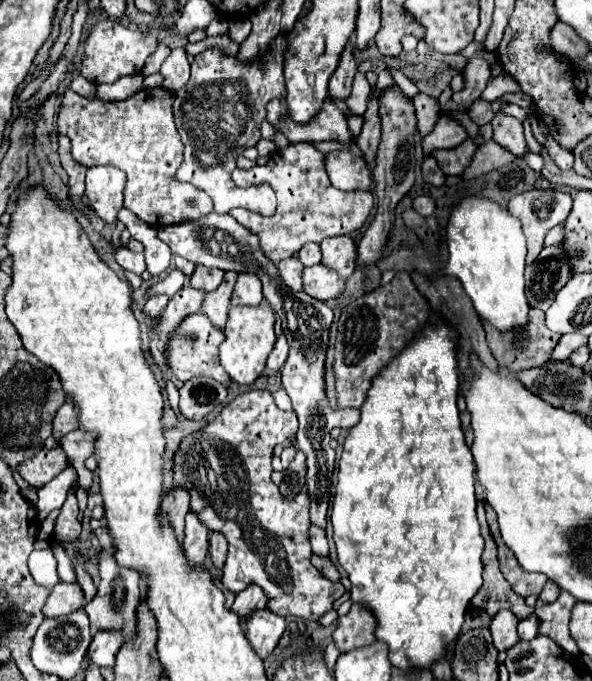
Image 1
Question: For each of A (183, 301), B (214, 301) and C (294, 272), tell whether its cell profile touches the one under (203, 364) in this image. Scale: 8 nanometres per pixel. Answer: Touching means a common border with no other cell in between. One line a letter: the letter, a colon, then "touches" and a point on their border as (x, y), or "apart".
A: touches (183, 321)
B: touches (211, 321)
C: apart

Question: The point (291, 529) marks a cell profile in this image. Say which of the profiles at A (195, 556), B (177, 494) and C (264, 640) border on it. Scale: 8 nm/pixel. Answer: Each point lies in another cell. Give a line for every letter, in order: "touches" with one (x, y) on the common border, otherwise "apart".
A: touches (200, 519)
B: touches (188, 491)
C: touches (275, 613)

